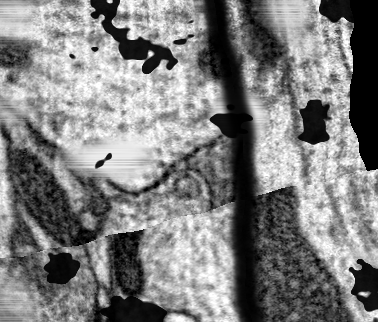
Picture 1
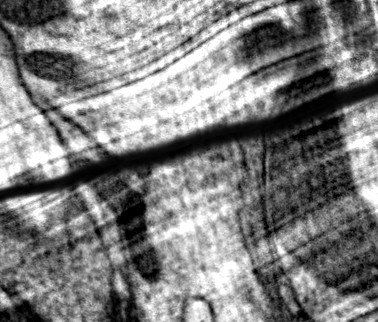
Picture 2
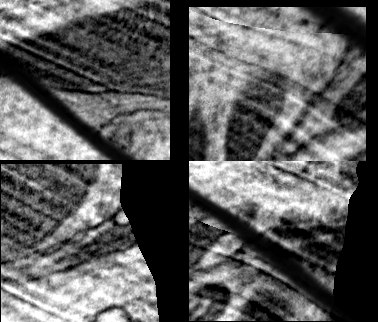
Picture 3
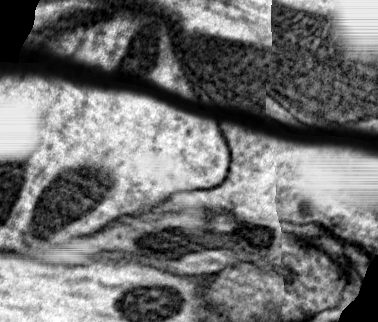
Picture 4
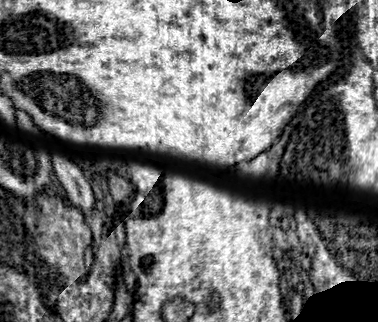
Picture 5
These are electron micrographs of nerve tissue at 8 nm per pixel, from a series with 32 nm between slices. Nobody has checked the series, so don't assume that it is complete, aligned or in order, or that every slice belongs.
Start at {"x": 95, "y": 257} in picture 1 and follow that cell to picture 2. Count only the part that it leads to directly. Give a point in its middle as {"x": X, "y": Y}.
{"x": 105, "y": 218}

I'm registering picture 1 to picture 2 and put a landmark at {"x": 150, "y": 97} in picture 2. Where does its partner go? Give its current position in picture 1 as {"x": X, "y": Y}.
{"x": 102, "y": 85}

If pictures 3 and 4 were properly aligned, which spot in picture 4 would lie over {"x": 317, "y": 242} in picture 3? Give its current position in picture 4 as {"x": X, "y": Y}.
{"x": 352, "y": 257}

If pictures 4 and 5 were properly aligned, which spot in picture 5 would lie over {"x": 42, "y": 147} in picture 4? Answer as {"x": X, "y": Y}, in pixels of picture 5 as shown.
{"x": 87, "y": 50}

